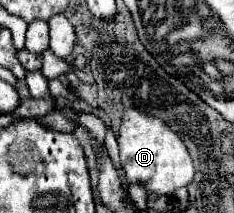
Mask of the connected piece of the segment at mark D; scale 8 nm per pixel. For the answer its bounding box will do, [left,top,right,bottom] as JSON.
[118,110,194,196]

